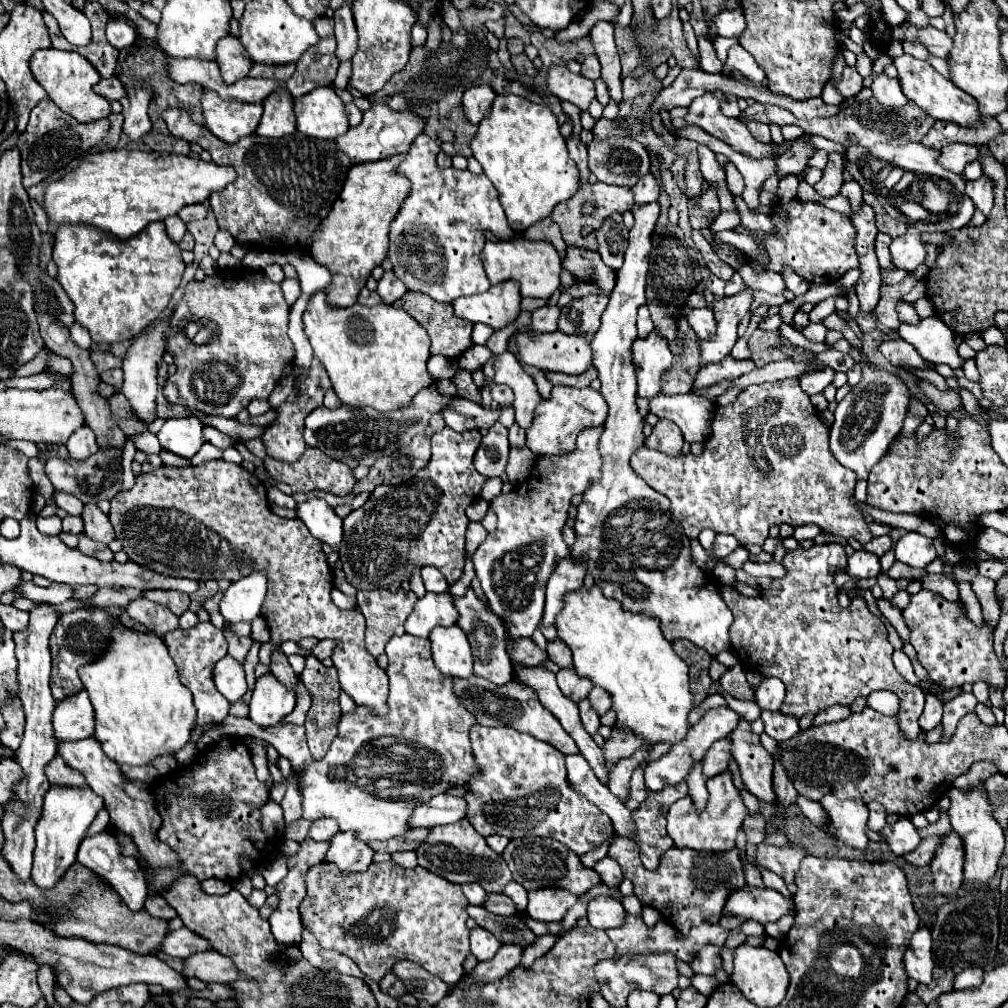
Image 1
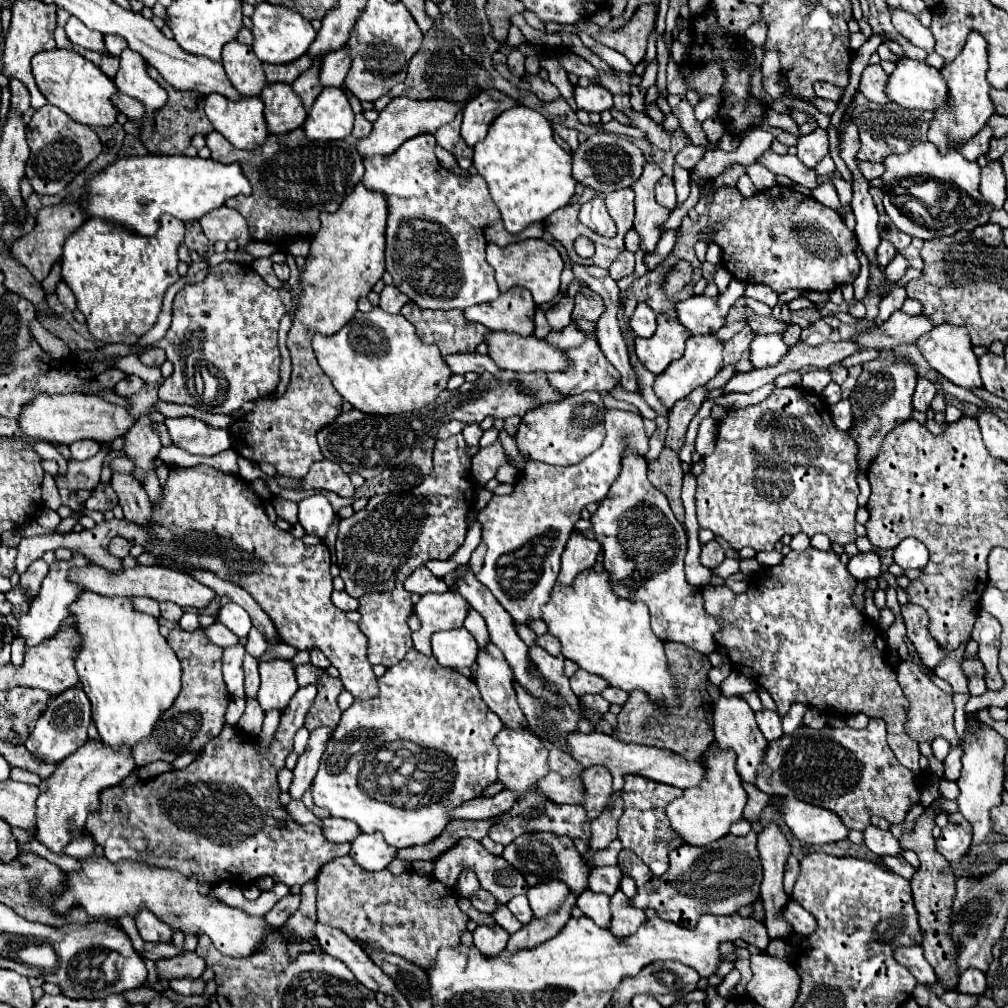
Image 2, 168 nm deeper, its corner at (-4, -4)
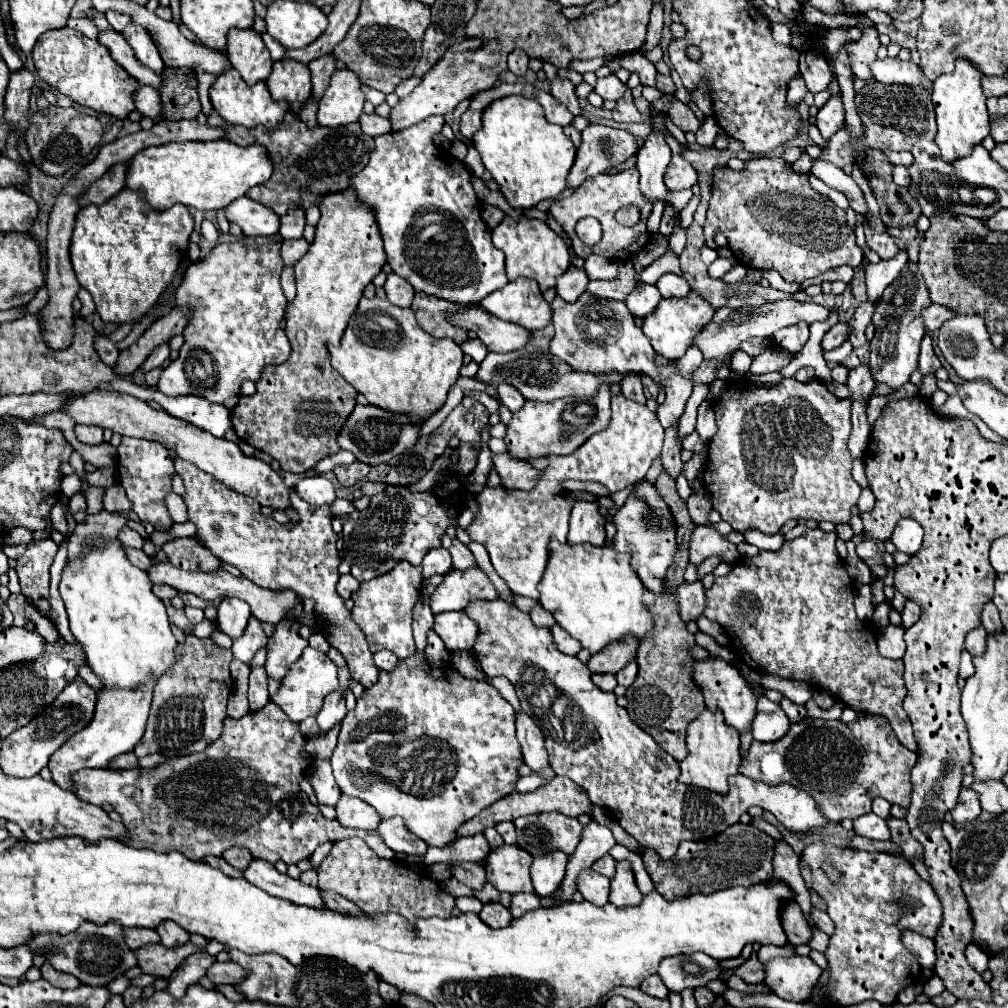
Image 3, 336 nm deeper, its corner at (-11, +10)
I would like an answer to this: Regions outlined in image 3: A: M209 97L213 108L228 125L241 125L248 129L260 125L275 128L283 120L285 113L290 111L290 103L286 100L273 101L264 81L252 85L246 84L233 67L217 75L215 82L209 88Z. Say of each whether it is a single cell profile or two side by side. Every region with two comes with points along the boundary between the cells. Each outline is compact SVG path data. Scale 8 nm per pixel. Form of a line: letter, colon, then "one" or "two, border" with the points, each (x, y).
A: one

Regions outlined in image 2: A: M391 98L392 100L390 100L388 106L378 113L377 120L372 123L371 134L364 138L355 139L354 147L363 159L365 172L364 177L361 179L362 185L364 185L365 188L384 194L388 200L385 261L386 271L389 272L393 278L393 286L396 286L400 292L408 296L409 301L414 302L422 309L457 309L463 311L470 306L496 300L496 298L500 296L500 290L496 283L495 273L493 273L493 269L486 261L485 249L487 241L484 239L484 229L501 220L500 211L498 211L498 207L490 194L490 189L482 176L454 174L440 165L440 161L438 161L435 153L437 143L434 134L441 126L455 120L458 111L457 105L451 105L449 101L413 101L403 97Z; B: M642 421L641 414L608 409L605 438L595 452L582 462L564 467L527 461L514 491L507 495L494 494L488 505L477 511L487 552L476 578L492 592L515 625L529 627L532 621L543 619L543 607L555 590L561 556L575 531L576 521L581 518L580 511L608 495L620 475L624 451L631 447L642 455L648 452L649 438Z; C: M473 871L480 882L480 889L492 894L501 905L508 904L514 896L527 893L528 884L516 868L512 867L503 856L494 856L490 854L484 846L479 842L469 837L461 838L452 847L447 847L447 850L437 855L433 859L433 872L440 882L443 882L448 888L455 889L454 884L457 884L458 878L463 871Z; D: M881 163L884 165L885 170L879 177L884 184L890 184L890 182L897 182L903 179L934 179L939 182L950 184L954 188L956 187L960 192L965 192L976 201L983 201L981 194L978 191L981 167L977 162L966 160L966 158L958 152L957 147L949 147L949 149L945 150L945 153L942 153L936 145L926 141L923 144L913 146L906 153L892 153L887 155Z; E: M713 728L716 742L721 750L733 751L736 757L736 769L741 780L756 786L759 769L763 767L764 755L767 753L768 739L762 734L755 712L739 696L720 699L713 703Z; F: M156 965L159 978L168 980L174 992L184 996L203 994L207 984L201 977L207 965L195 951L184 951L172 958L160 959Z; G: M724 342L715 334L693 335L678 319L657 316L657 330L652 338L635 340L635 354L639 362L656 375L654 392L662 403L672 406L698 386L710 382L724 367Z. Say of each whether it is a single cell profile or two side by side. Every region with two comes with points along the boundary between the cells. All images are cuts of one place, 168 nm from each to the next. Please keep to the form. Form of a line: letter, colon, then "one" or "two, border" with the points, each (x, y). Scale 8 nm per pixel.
A: two, border (433, 135), (431, 133), (418, 133), (404, 141), (388, 155), (378, 154), (363, 159)
B: one
C: one
D: one
E: one
F: two, border (200, 977), (173, 977), (168, 980)
G: two, border (692, 334), (685, 342), (681, 356), (656, 375)

